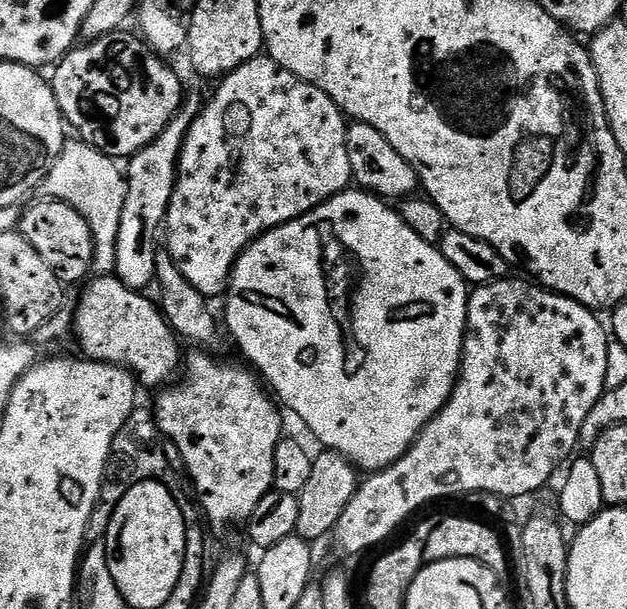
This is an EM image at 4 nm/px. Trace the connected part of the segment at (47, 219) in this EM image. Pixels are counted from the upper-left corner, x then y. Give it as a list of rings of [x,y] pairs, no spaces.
[[[49,199],[45,203],[37,203],[34,207],[26,206],[19,215],[19,230],[31,246],[39,252],[39,257],[51,265],[55,277],[61,279],[62,284],[77,283],[80,279],[88,280],[93,271],[93,254],[95,241],[87,221],[71,205]]]

